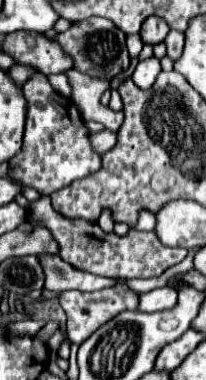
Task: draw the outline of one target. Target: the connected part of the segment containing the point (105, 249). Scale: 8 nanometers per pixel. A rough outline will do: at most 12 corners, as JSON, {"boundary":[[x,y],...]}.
{"boundary":[[49,195],[31,201],[29,223],[59,243],[79,271],[121,279],[159,277],[187,249],[153,231],[121,237],[69,219]]}

